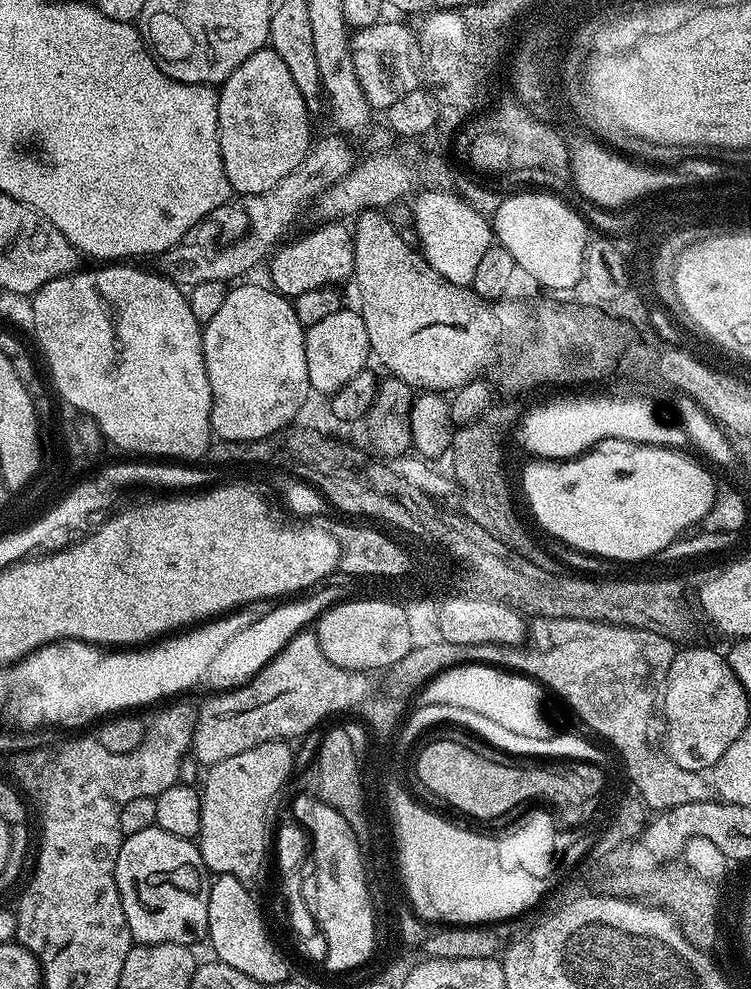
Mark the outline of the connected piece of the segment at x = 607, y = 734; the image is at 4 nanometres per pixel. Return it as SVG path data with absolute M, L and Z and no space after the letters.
M534 620L525 648L506 644L455 644L442 639L420 652L413 647L402 658L403 664L395 664L399 673L395 690L411 688L417 693L433 676L456 665L486 664L511 670L531 677L551 695L553 692L561 696L586 727L608 740L622 754L631 782L654 811L711 799L712 787L707 777L699 772L682 771L667 746L664 689L678 651L675 641L654 631L598 620Z

